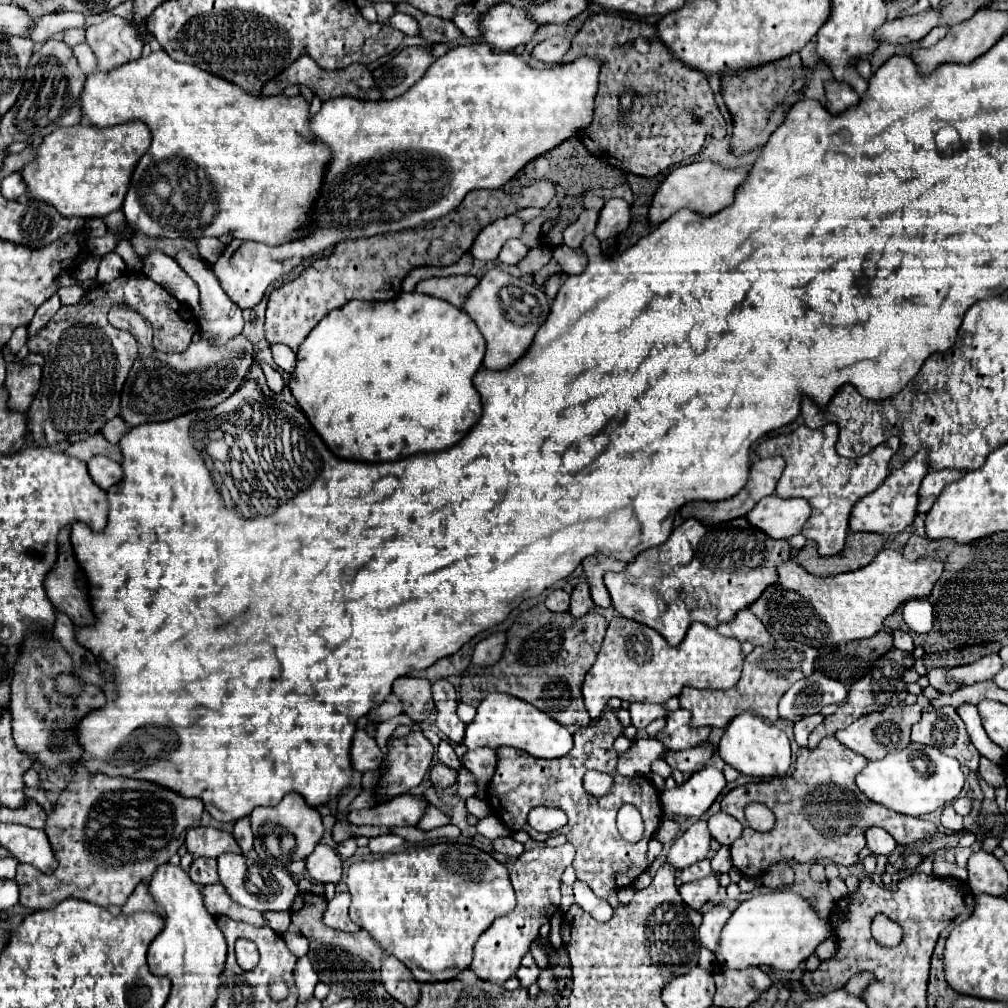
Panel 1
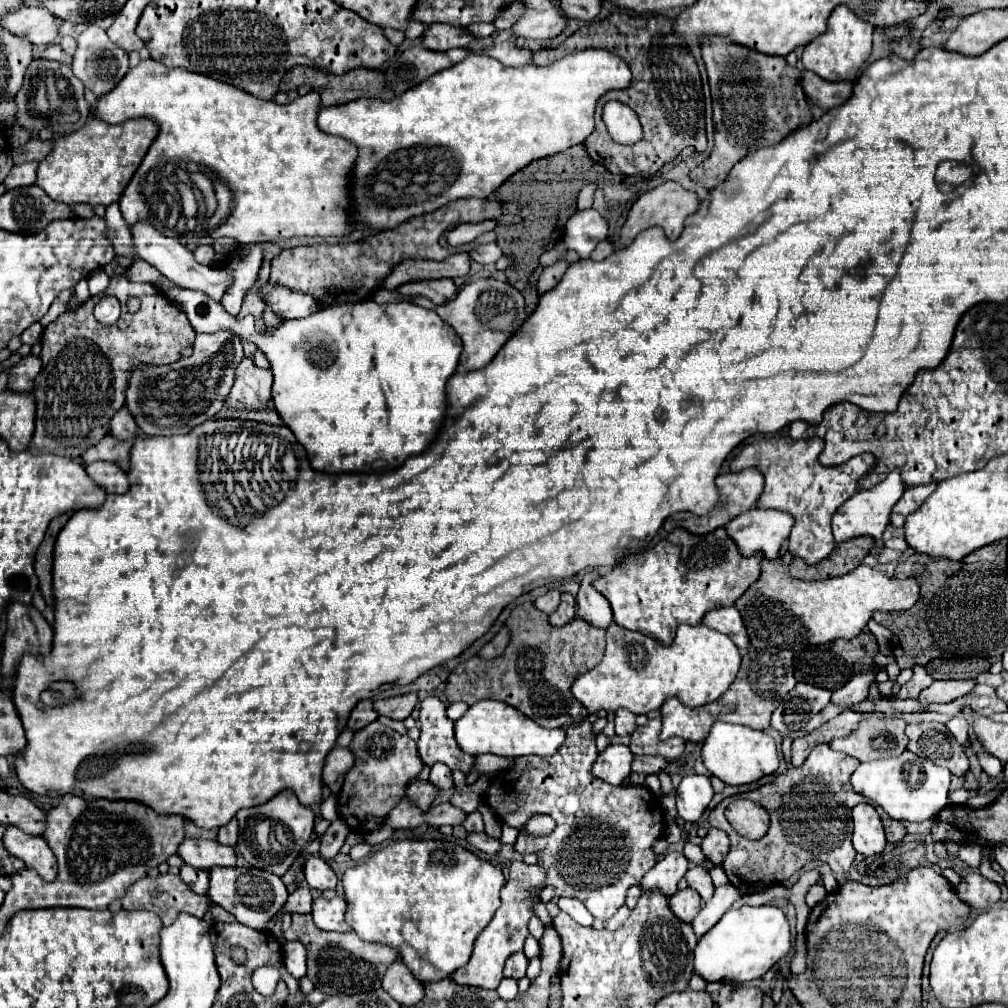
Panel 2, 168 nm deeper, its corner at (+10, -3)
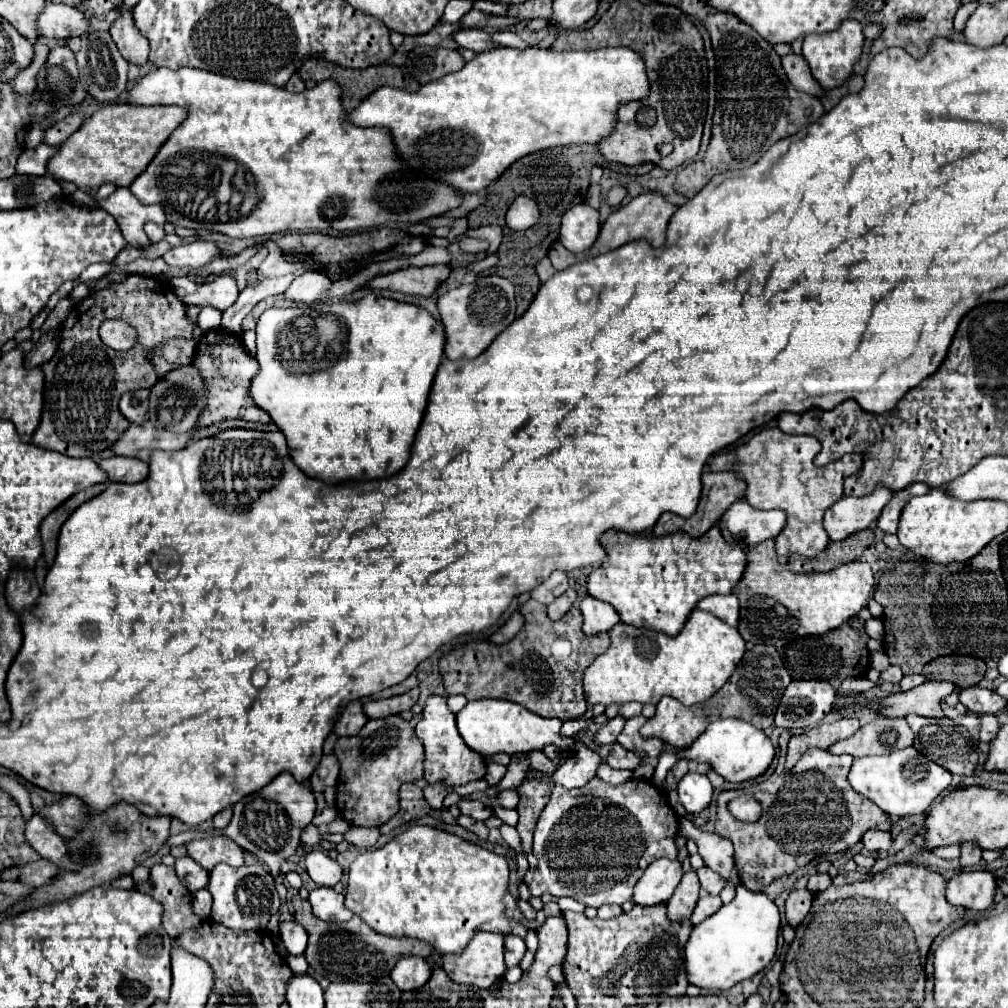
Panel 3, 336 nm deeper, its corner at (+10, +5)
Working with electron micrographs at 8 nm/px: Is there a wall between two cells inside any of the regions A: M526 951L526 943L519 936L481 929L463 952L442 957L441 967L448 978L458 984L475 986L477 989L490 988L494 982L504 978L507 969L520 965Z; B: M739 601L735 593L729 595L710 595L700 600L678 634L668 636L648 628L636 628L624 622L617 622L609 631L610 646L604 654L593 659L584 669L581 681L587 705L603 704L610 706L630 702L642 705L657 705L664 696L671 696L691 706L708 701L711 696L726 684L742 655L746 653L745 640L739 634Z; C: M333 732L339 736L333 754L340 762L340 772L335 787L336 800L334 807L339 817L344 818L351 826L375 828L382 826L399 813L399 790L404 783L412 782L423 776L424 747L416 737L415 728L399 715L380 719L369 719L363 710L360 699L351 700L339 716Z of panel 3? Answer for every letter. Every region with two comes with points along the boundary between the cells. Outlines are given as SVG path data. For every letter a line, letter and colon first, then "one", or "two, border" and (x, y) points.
A: two, border (506, 935), (503, 939), (504, 965), (506, 969)
B: two, border (697, 606), (699, 609), (715, 615), (736, 628)
C: two, border (368, 718), (353, 735), (339, 737)

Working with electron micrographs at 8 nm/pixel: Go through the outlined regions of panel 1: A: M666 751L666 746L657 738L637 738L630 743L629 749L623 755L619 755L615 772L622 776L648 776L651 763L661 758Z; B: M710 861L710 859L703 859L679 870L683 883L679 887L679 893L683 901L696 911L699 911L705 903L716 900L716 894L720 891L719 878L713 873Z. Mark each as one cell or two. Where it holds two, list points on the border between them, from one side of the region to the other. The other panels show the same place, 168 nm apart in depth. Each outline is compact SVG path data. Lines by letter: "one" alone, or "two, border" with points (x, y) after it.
A: one
B: two, border (713, 873), (698, 879), (683, 883)

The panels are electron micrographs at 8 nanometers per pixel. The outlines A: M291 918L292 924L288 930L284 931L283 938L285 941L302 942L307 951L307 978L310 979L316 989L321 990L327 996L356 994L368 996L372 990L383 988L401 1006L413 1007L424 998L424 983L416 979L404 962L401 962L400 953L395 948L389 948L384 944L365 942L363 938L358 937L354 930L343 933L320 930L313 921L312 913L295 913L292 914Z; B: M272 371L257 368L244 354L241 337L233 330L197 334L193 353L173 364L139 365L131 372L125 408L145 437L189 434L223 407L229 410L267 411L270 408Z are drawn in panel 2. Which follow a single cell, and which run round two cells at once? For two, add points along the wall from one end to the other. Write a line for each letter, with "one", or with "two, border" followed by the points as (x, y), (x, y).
A: two, border (400, 961), (394, 961), (384, 972), (380, 982), (381, 987)
B: two, border (244, 354), (235, 366), (233, 383), (222, 404), (223, 406)

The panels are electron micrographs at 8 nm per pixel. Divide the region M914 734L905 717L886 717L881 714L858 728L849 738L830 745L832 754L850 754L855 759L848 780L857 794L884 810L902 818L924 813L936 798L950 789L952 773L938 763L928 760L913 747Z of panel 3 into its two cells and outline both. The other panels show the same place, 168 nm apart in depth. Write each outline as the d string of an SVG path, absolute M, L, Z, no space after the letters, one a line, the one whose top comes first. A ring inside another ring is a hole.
M881 714L858 728L849 738L830 745L832 754L850 754L855 759L913 747L914 734L905 717L886 717Z
M906 747L885 755L872 755L854 759L848 780L857 794L884 810L902 818L924 813L936 798L950 789L952 773L938 763L928 760L914 747Z

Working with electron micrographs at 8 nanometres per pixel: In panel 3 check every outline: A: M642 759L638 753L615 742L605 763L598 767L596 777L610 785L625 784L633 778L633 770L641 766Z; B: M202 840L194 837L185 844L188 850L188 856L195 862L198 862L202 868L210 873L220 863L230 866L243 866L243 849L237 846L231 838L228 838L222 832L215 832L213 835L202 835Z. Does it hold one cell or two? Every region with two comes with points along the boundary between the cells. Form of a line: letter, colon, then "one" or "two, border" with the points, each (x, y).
A: two, border (605, 763), (614, 768), (624, 768), (632, 771)
B: one

